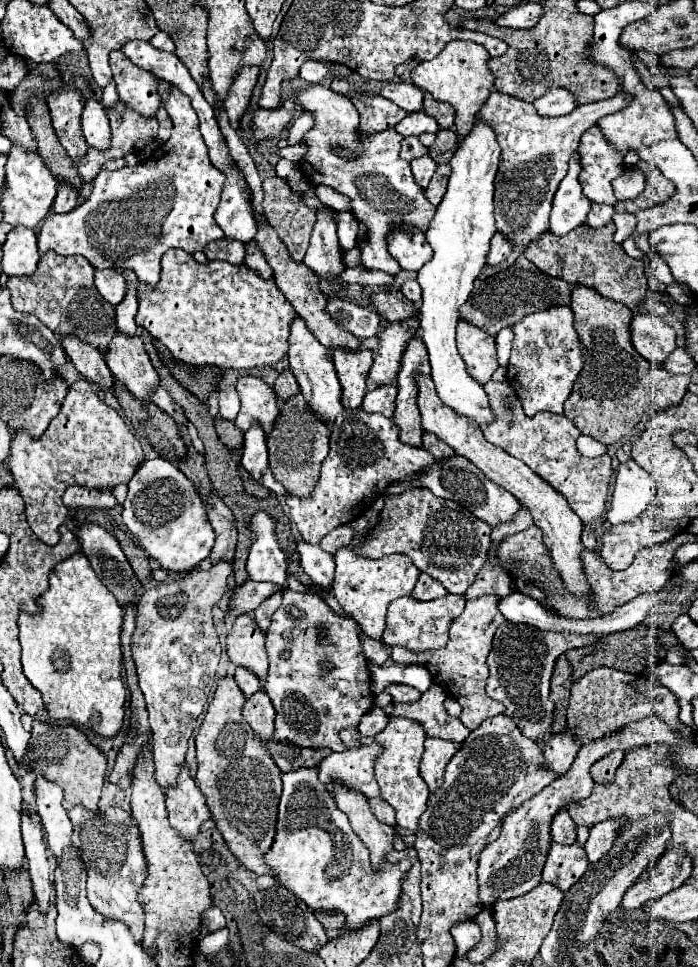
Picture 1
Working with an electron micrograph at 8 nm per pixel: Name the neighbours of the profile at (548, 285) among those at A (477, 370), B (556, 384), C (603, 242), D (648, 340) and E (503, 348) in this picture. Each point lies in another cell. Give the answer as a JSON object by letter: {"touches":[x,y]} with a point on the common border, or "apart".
{"A":{"touches":[477,326]},"B":{"touches":[539,310]},"C":{"touches":[546,273]},"D":"apart","E":{"touches":[501,329]}}

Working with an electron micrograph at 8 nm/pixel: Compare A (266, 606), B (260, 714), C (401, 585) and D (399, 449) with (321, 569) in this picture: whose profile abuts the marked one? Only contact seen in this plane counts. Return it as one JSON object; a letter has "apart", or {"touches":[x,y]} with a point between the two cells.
{"A":"apart","B":"apart","C":{"touches":[334,572]},"D":{"touches":[309,542]}}

